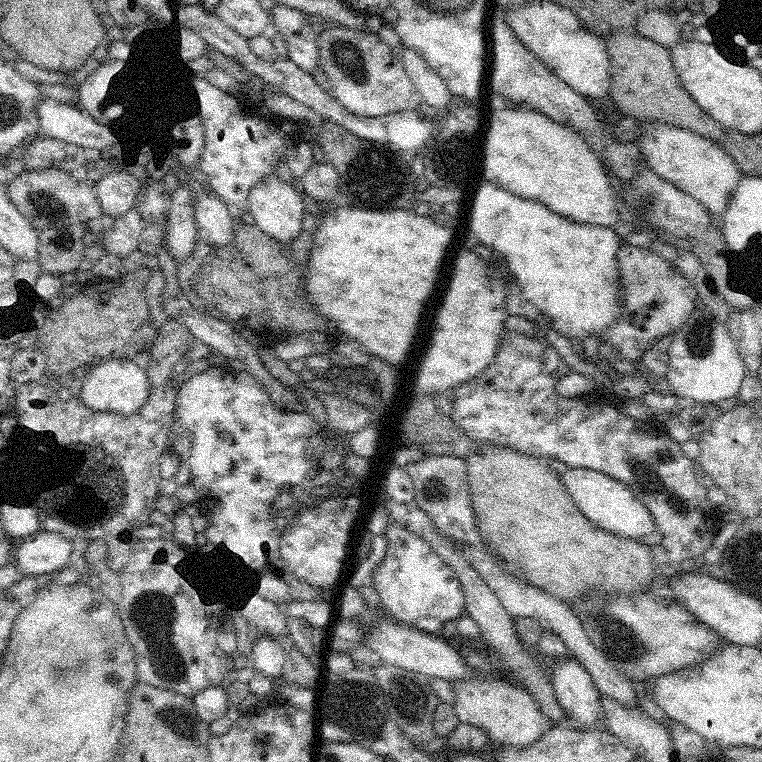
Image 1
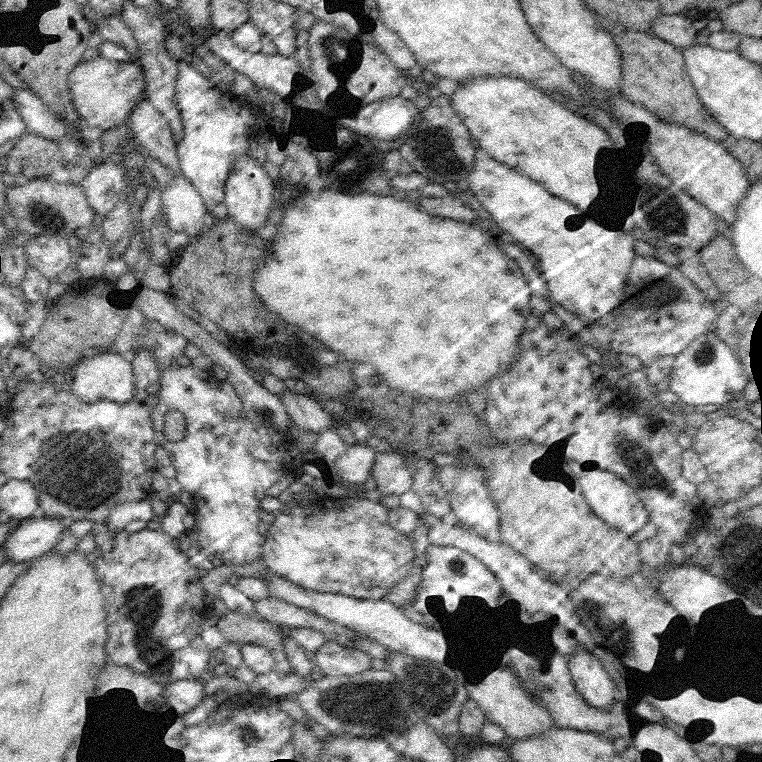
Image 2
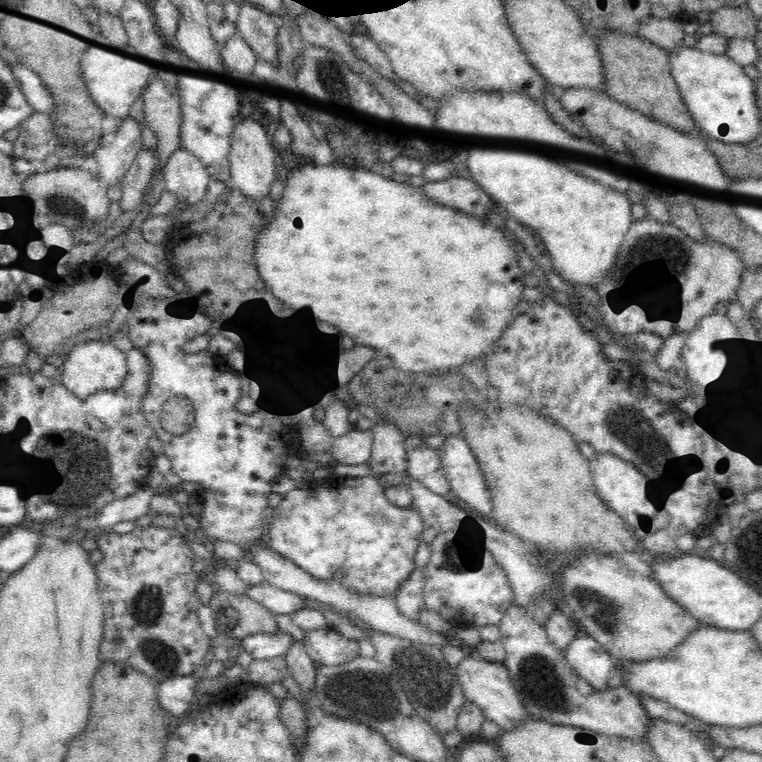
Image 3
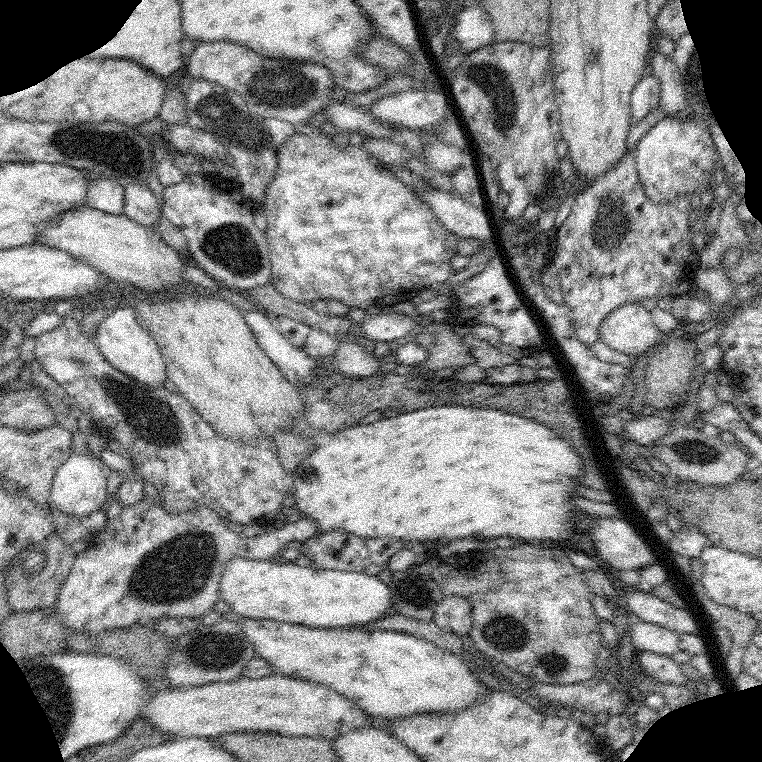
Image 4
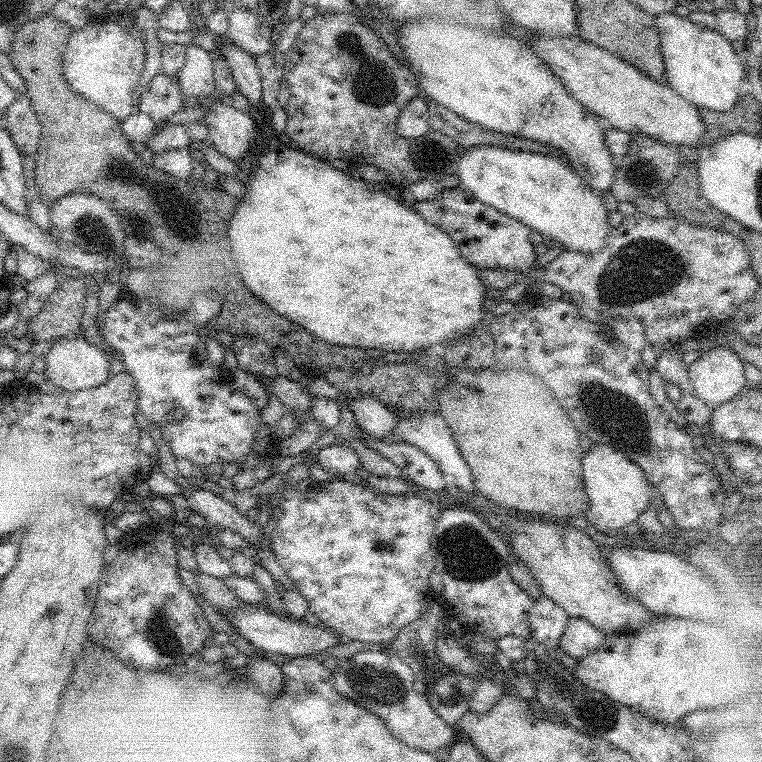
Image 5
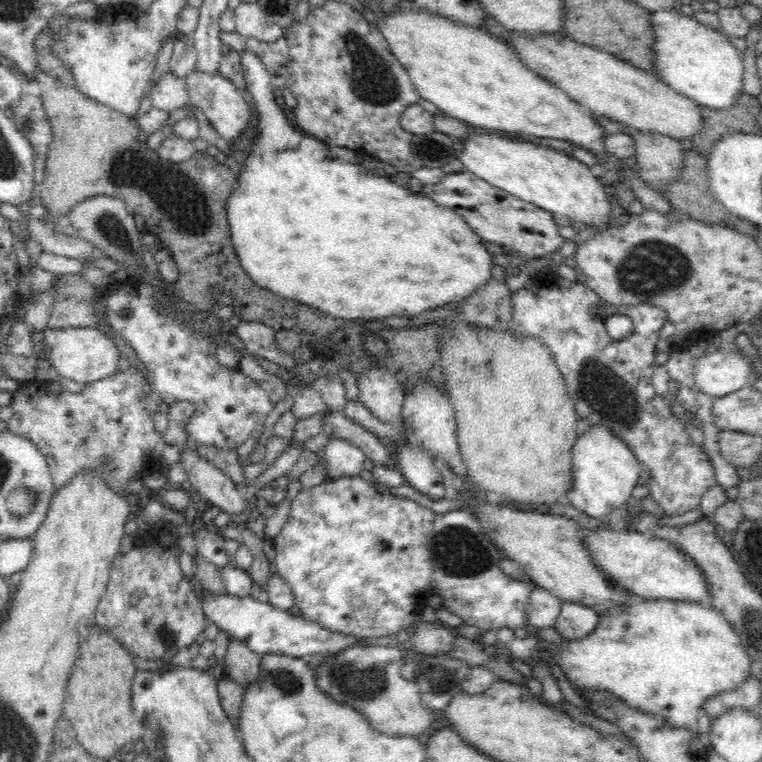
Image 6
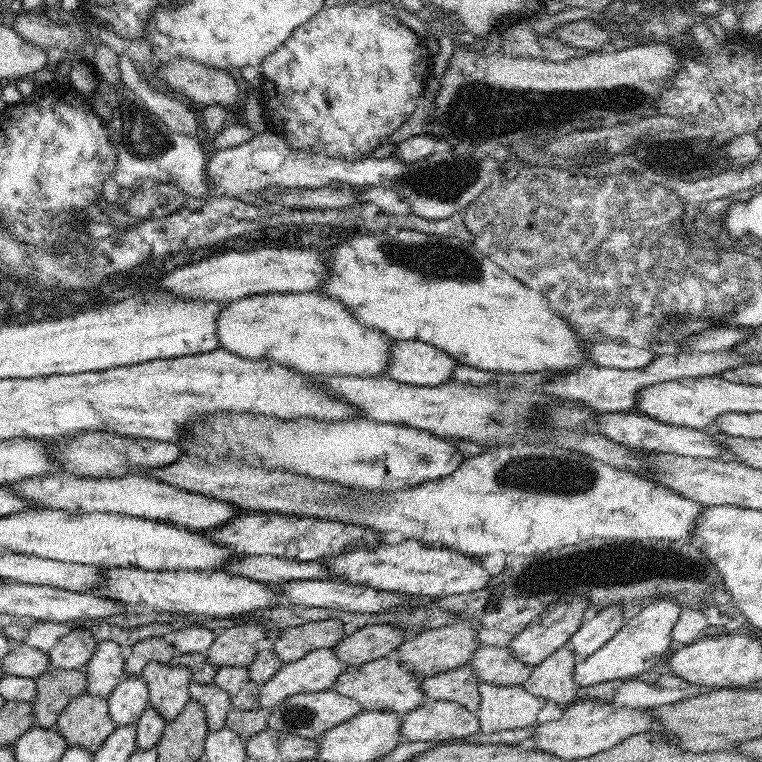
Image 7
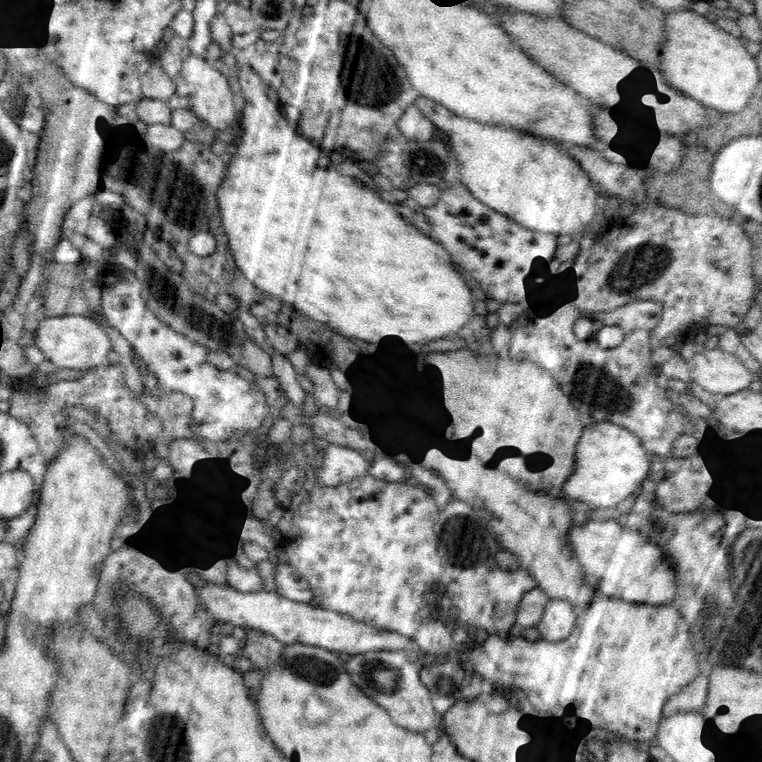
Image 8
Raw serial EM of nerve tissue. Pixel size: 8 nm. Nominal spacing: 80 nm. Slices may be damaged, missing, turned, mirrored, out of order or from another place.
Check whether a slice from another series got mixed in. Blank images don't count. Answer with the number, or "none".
7

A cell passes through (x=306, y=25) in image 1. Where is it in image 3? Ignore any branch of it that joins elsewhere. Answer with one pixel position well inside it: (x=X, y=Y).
(x=260, y=30)

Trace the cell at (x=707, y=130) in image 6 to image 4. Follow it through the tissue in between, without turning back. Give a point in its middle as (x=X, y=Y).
(x=108, y=758)

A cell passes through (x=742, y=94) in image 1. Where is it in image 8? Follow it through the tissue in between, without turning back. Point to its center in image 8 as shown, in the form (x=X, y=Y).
(x=701, y=61)

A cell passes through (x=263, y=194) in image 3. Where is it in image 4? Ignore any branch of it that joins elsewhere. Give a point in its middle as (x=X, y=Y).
(x=627, y=546)

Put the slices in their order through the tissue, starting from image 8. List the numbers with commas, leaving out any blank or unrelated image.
8, 6, 5, 4, 3, 2, 1

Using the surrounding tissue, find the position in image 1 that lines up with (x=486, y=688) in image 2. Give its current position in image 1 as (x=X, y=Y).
(x=464, y=689)

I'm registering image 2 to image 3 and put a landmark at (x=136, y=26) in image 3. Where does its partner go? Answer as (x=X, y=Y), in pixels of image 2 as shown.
(x=133, y=16)

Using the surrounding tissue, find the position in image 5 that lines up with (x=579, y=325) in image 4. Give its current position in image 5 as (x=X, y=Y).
(x=131, y=393)

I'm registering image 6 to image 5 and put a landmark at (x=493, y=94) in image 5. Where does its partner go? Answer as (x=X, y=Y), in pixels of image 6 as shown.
(x=489, y=102)

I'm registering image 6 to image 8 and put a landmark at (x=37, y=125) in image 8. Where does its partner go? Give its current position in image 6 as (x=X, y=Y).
(x=45, y=138)

